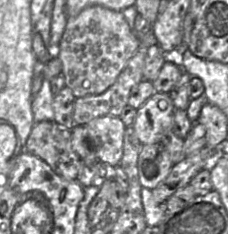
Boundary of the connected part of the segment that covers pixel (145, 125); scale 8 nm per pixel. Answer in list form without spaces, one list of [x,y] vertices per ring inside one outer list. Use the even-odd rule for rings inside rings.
[[[154,92],[137,109],[132,126],[142,145],[160,143],[164,134],[172,129],[175,109],[169,93],[164,92]]]

